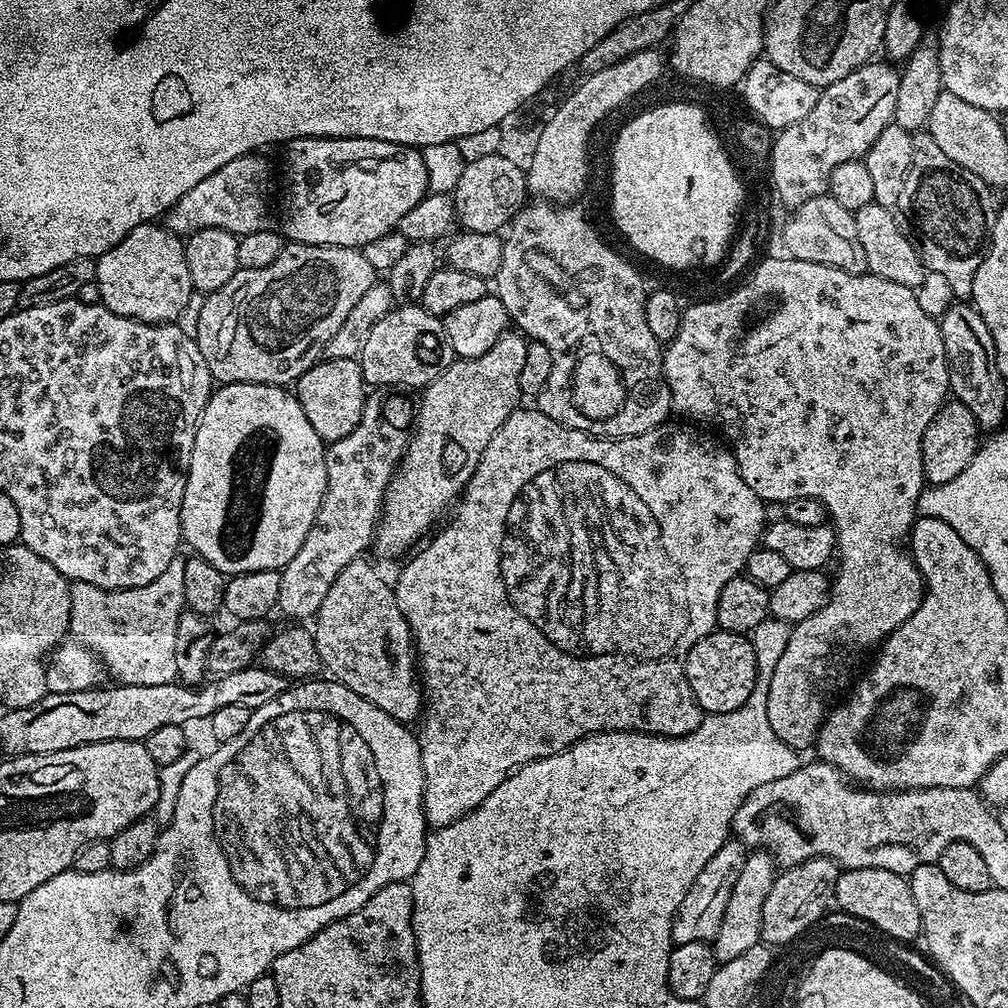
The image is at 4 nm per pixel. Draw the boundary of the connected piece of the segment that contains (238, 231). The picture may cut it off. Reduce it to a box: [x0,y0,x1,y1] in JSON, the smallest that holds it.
[166,154,272,238]

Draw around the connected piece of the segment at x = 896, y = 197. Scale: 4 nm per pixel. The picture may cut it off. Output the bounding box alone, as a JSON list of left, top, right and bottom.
[862,122,998,297]

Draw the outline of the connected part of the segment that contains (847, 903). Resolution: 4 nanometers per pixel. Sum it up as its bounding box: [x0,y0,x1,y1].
[832,868,921,942]

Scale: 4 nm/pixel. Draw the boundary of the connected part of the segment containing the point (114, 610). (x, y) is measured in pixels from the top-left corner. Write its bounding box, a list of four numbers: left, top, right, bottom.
[69,558,186,686]

